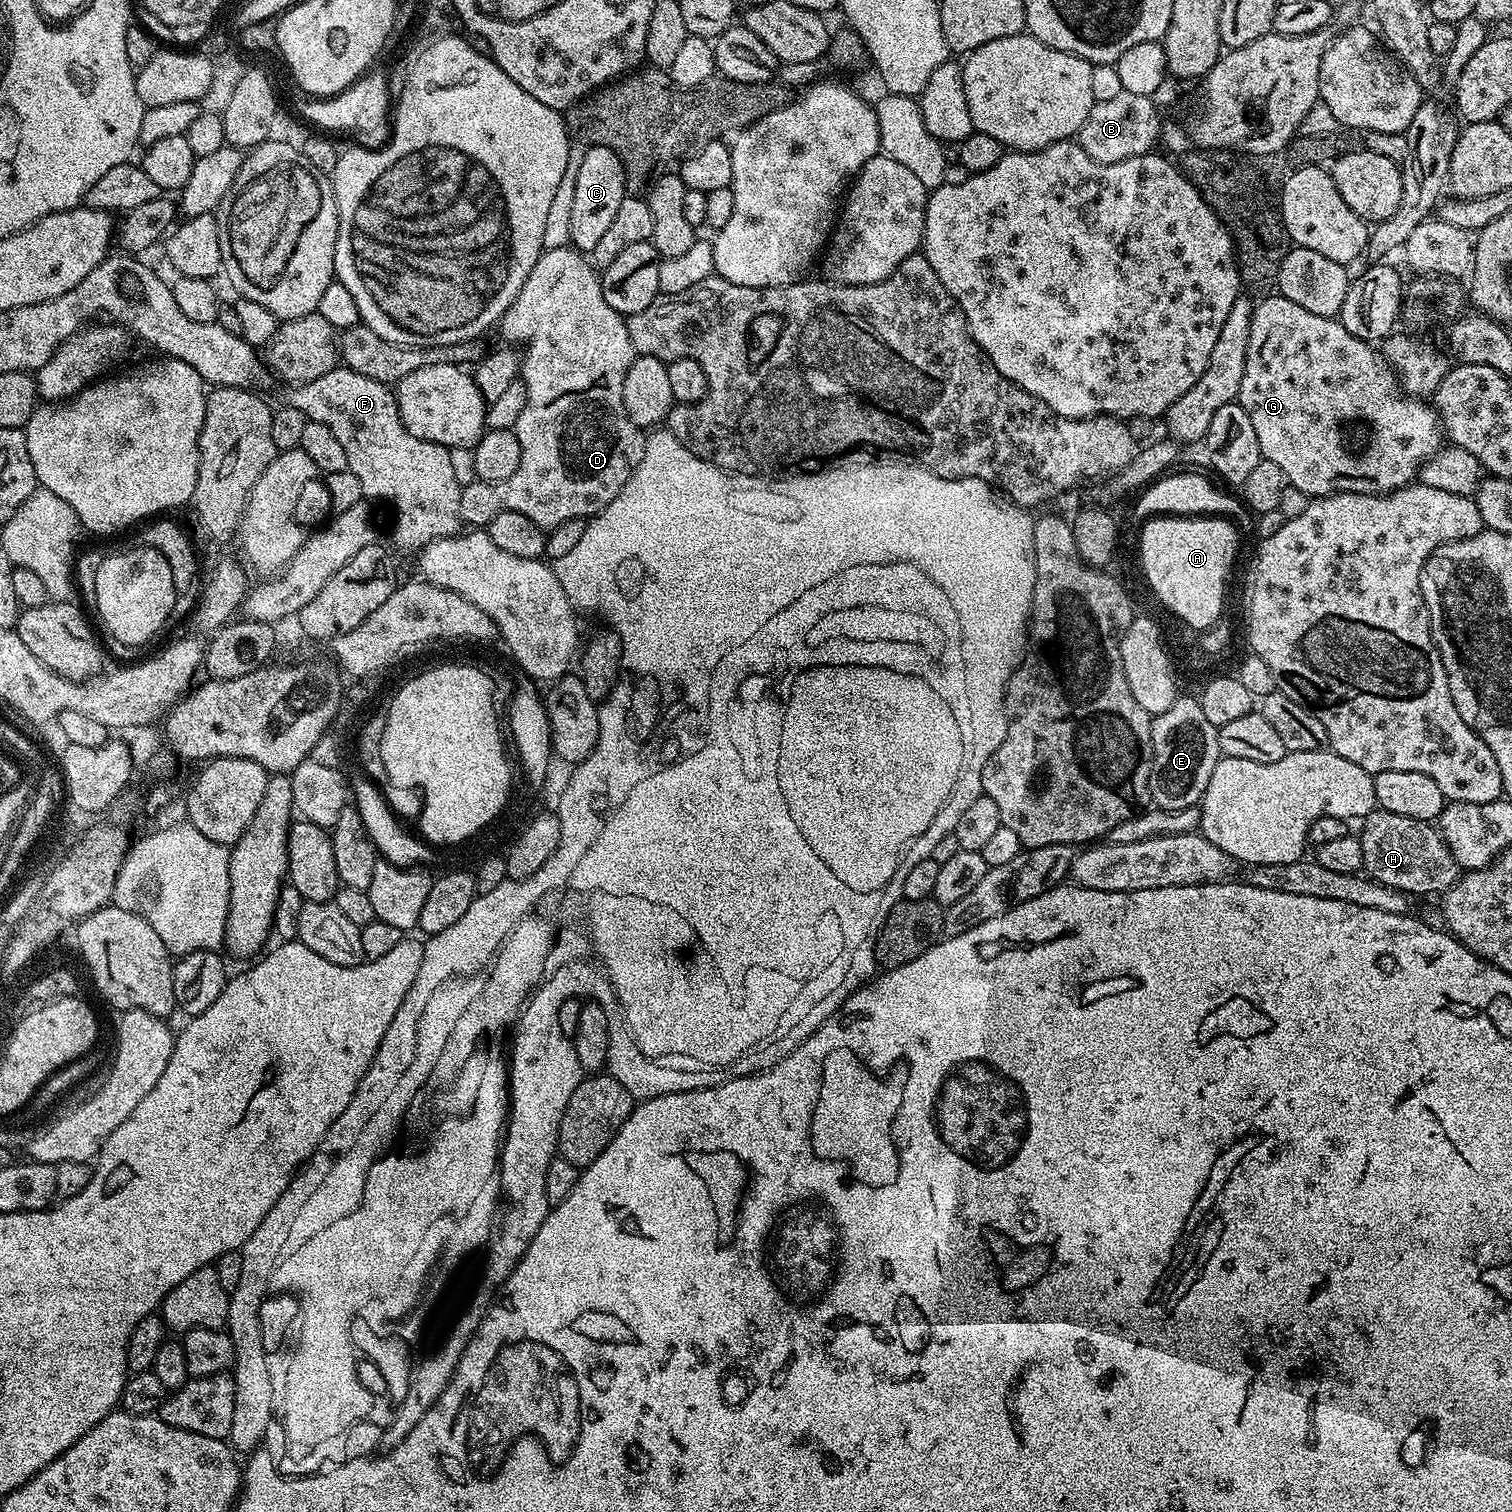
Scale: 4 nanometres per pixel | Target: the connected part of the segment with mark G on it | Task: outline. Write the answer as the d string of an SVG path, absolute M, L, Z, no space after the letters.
M1268 294L1261 300L1264 301L1257 303L1252 309L1250 342L1246 342L1246 371L1242 373L1238 397L1238 403L1246 410L1246 414L1250 414L1254 434L1258 434L1261 457L1274 462L1274 466L1278 466L1278 470L1282 470L1282 474L1288 479L1289 485L1302 490L1310 498L1333 496L1336 492L1357 492L1374 496L1407 488L1417 479L1420 467L1442 447L1442 425L1437 409L1423 399L1408 395L1400 387L1400 378L1396 375L1395 368L1377 349L1376 352L1372 349L1375 347L1369 341L1354 338L1354 334L1350 334L1350 330L1346 330L1339 319L1310 314L1310 310L1302 310L1298 302L1290 302L1290 298L1279 294Z

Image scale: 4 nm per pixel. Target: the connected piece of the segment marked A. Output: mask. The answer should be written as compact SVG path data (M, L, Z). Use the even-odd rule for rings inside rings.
M1187 518L1184 522L1157 522L1142 537L1142 566L1148 567L1150 583L1156 584L1158 598L1171 606L1174 614L1188 616L1191 624L1215 622L1224 612L1224 583L1236 560L1235 523L1224 518Z

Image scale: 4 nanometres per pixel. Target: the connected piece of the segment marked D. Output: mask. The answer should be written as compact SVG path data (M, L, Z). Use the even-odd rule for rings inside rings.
M571 246L567 248L545 248L541 252L538 262L534 262L534 270L530 270L526 282L522 282L522 290L518 290L518 298L514 298L512 305L500 317L499 328L500 336L504 339L501 341L512 346L521 346L520 344L528 343L525 348L522 348L522 363L520 366L520 376L526 386L526 410L522 410L522 418L518 418L514 429L518 438L518 446L522 446L522 462L518 462L518 470L514 470L514 474L510 474L510 478L506 478L502 482L486 482L485 480L473 479L472 484L465 483L460 489L461 521L468 526L487 526L498 514L517 512L518 514L526 514L526 518L530 518L530 522L534 522L539 528L550 530L570 518L584 520L596 516L616 497L618 490L622 490L622 486L626 486L630 474L634 474L638 462L642 462L642 454L644 453L645 433L628 417L626 406L622 402L622 382L626 378L626 370L630 370L634 359L625 317L616 312L614 306L610 306L610 302L606 302L606 298L602 294L597 269L593 267L585 253L578 252Z

